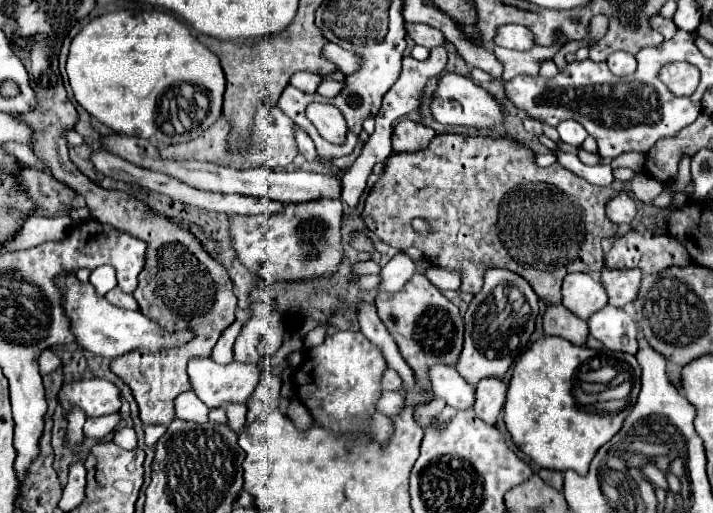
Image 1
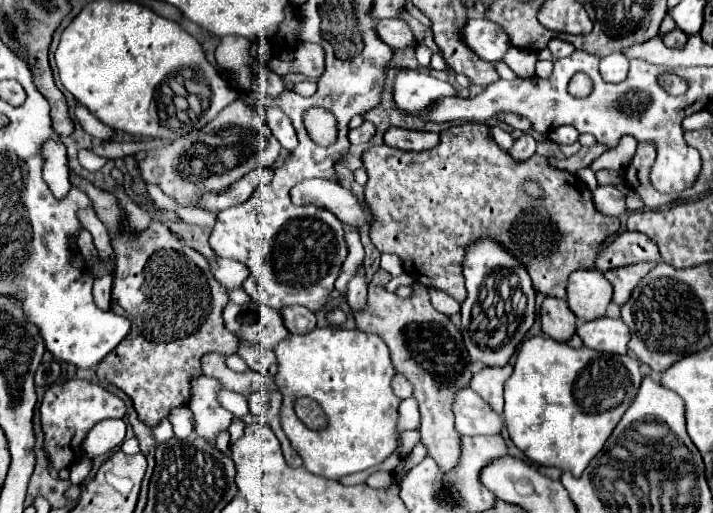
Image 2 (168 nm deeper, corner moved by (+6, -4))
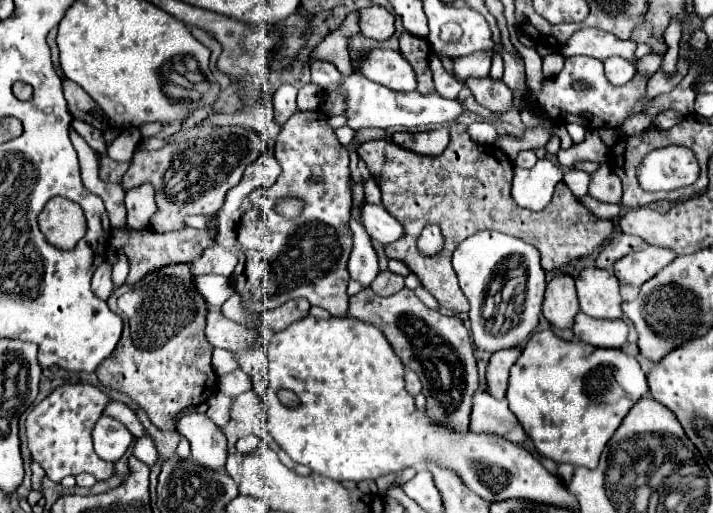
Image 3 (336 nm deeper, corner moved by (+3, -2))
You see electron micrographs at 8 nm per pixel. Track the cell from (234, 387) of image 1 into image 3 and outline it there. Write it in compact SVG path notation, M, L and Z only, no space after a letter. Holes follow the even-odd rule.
M191 414L179 422L179 434L191 442L191 458L205 468L223 468L227 460L227 438L207 414Z

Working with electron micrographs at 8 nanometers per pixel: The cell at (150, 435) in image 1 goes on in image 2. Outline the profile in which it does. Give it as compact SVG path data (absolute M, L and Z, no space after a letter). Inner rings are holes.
M164 418L164 422L160 422L154 430L154 438L158 440L158 442L164 442L164 440L168 440L168 438L172 438L172 424L170 424L170 420L168 418Z

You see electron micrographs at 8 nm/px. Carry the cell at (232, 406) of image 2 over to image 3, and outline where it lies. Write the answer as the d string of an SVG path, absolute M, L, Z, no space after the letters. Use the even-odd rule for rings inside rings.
M217 392L215 396L211 396L207 400L209 404L209 410L207 410L207 416L217 424L217 426L225 426L229 420L231 420L231 404L233 404L233 396L227 396L223 392Z

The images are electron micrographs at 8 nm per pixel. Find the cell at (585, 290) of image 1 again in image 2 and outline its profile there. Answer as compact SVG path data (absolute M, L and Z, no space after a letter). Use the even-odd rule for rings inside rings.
M576 270L566 292L570 310L582 320L602 318L612 300L612 284L598 270Z

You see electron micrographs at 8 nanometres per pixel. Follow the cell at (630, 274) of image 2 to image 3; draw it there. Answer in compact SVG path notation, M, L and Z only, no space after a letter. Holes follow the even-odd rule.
M647 246L643 252L631 252L631 256L625 256L613 268L621 286L625 284L641 286L651 276L655 276L661 268L665 268L673 258L675 254L667 252L665 248Z

